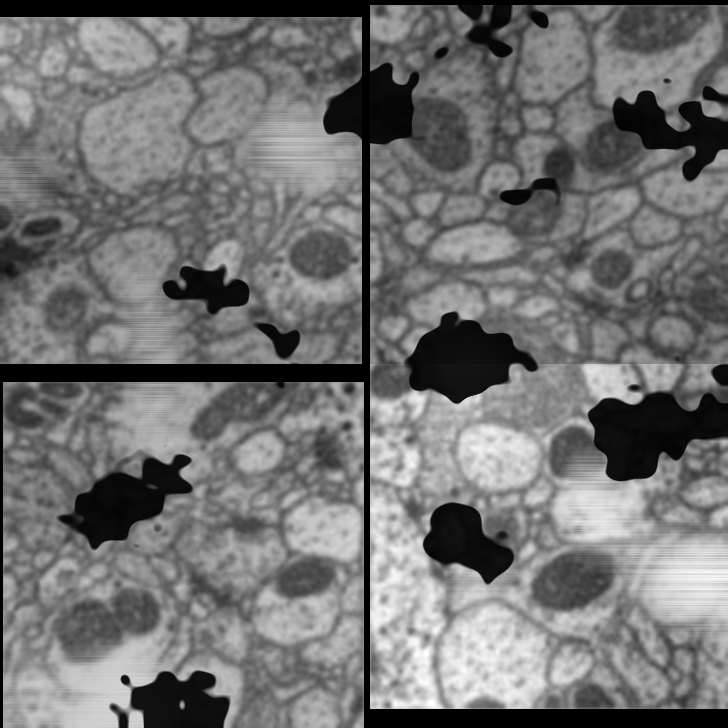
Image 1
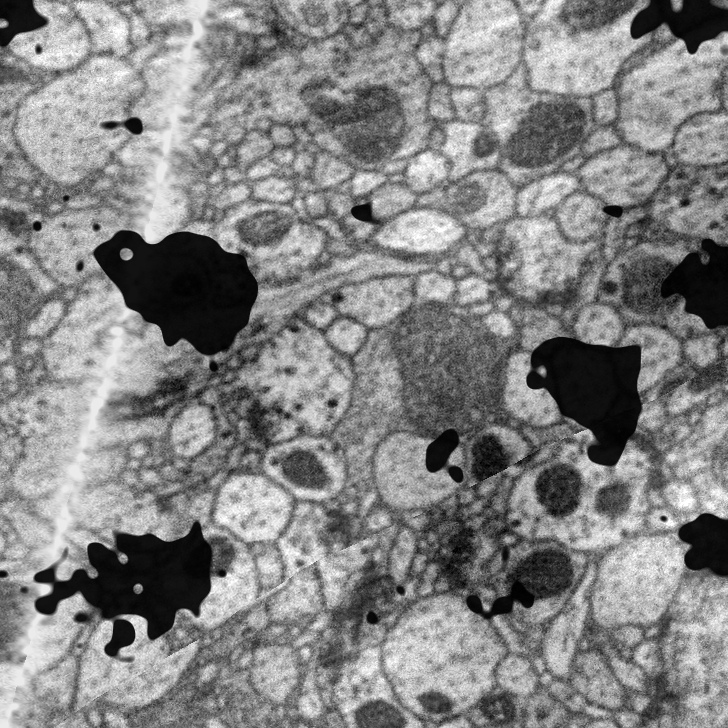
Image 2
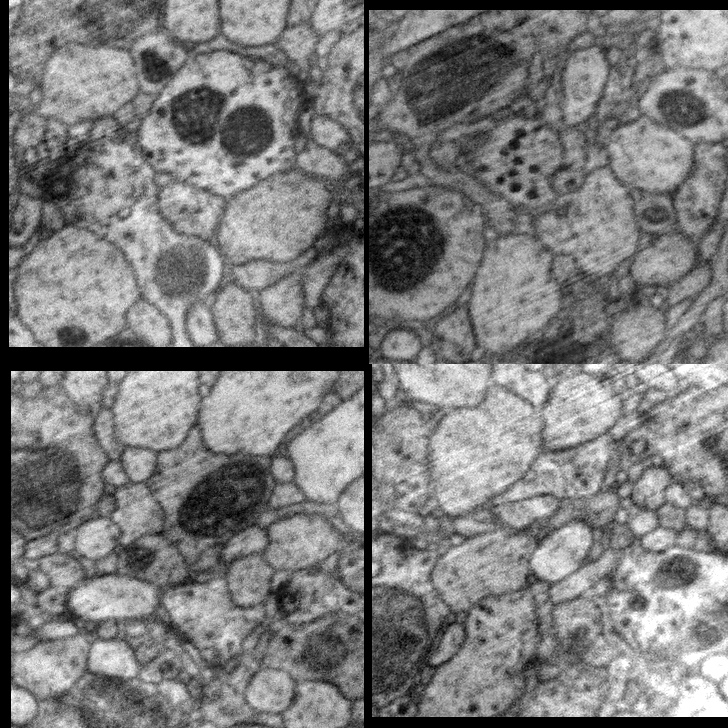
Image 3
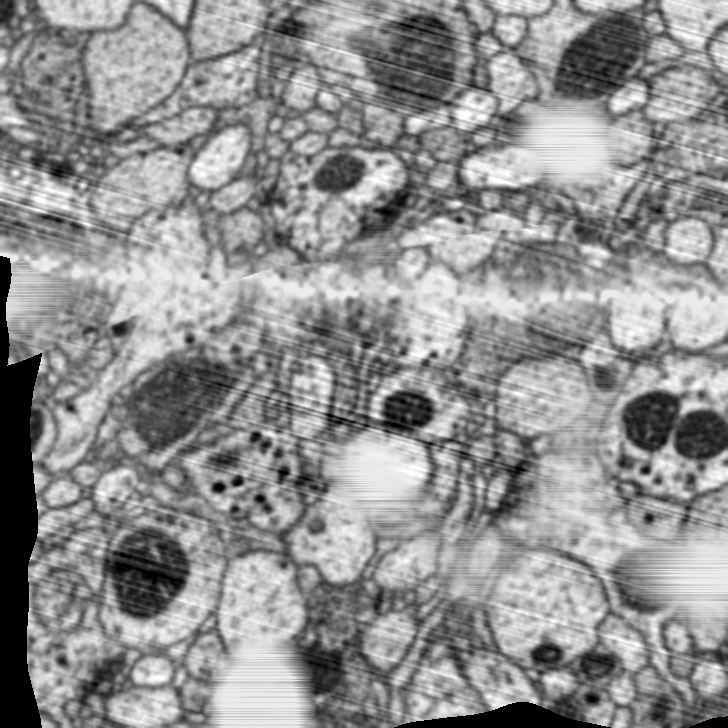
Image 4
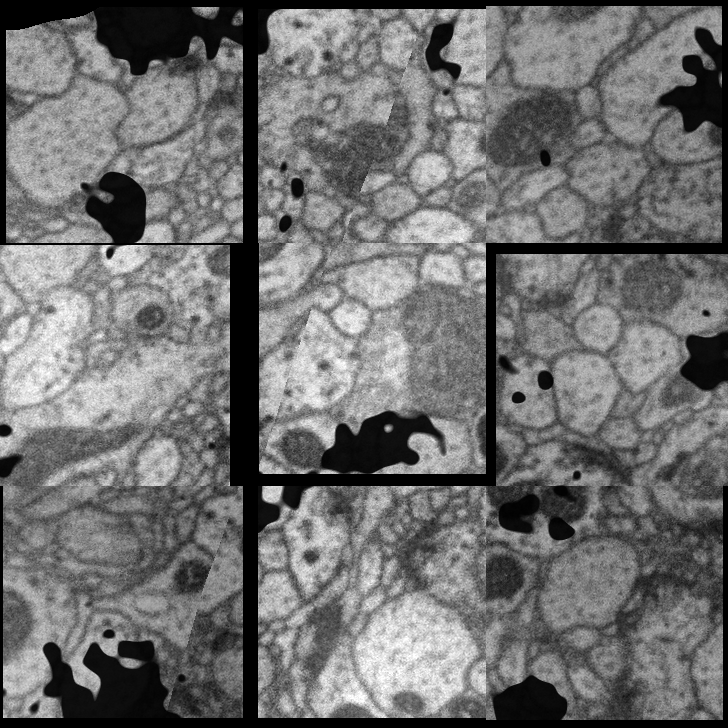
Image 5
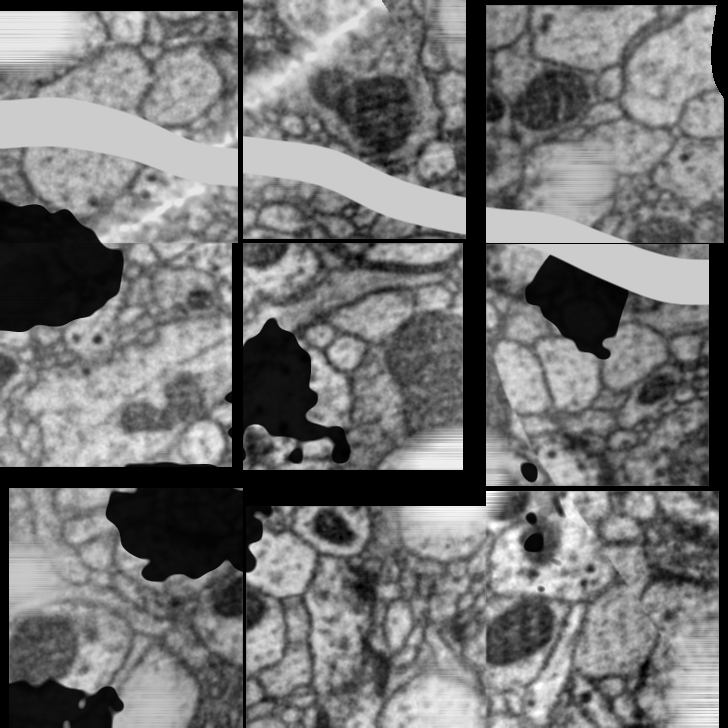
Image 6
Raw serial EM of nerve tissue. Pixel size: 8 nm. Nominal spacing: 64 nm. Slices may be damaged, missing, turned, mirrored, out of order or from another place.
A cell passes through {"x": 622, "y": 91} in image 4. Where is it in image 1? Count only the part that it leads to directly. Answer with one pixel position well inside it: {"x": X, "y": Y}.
{"x": 606, "y": 209}

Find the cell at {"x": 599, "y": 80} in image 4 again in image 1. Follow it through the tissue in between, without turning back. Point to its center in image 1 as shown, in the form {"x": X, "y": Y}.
{"x": 608, "y": 142}

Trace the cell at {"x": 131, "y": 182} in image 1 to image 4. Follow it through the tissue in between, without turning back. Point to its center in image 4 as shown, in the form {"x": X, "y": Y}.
{"x": 133, "y": 70}

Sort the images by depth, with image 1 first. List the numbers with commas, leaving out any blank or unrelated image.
1, 6, 2, 5, 3, 4

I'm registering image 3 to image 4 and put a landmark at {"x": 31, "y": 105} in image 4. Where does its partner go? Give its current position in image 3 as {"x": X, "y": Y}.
{"x": 383, "y": 476}

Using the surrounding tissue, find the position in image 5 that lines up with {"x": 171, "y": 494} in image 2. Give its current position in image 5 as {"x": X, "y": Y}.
{"x": 148, "y": 516}

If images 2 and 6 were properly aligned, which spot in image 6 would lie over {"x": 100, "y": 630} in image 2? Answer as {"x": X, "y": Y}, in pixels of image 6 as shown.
{"x": 133, "y": 675}

